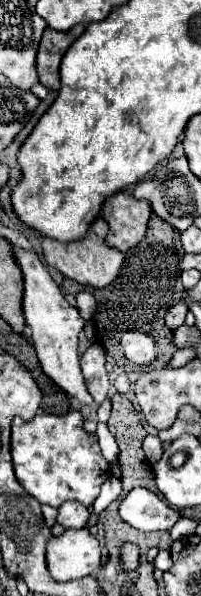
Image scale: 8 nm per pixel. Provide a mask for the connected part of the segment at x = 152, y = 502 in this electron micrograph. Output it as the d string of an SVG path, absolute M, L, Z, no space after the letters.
M143 487L127 493L119 505L119 515L125 523L139 531L169 531L179 521L177 511L165 505L153 491Z

